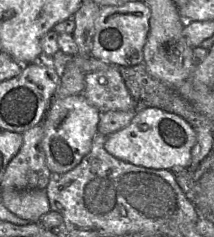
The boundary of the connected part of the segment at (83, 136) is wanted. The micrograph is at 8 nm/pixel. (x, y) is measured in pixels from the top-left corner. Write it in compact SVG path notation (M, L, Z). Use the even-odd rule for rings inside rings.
M82 94L52 100L42 121L42 147L52 173L66 173L81 162L91 149L99 120L100 112Z

